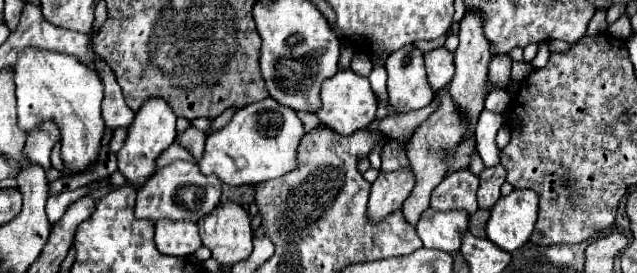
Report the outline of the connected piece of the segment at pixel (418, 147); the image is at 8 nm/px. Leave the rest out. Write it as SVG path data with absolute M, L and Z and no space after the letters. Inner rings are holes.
M448 86L440 88L436 92L436 102L438 102L438 108L436 112L430 114L430 118L416 128L412 140L406 144L406 152L408 152L408 160L410 160L410 170L416 178L416 184L414 184L414 190L410 192L410 196L406 198L406 202L402 204L402 212L406 216L406 220L410 224L416 224L418 222L418 216L428 208L430 204L430 194L432 190L442 182L442 178L446 176L446 168L442 168L442 164L438 164L438 148L454 148L454 142L458 142L458 138L462 140L464 132L468 130L468 122L466 122L466 116L462 114L462 110L456 106Z

